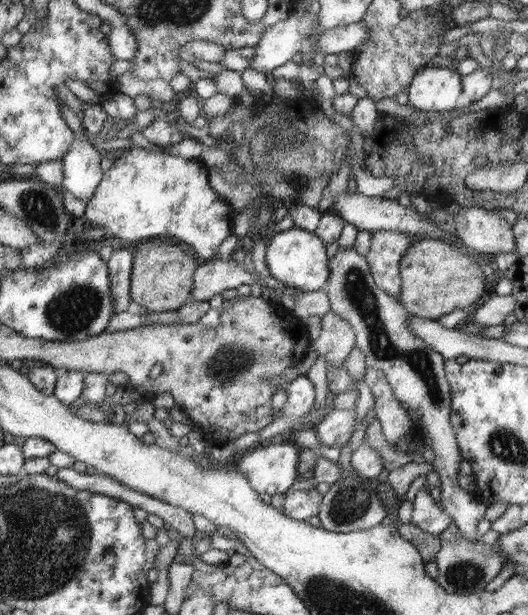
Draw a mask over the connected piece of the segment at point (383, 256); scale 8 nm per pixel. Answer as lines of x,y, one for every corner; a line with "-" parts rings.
377,230
372,232
372,244
369,253
365,255
375,284
395,299
400,299
403,286
400,279
400,263
405,253
413,245
409,242
409,236
415,238
413,235
407,235
404,231

